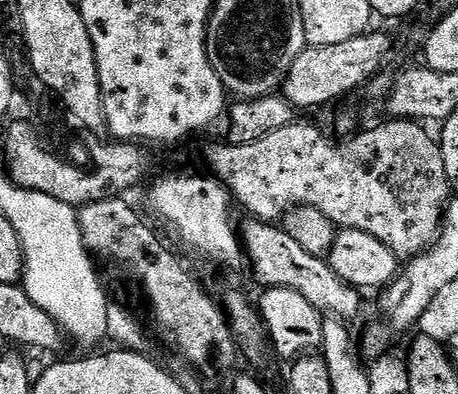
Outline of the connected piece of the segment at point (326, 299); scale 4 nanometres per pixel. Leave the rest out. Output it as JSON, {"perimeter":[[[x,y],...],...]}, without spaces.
{"perimeter":[[[254,218],[246,222],[248,224],[241,228],[241,239],[246,259],[255,267],[255,276],[260,280],[260,285],[297,290],[297,294],[302,294],[320,312],[338,316],[344,322],[351,322],[359,312],[360,289],[352,288],[344,280],[337,278],[324,257],[301,250],[301,245],[293,242],[293,238],[289,238],[289,234],[282,227]]]}

